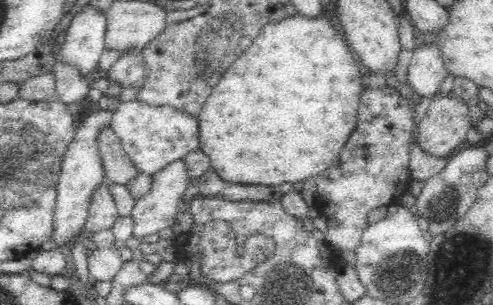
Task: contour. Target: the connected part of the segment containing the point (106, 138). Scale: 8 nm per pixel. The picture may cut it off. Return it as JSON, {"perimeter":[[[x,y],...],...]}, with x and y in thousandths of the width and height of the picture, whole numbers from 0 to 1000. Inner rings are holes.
{"perimeter":[[[217,416],[203,433],[199,492],[215,590],[254,607],[256,597],[280,570],[282,557],[252,495],[243,456],[225,416]]]}

